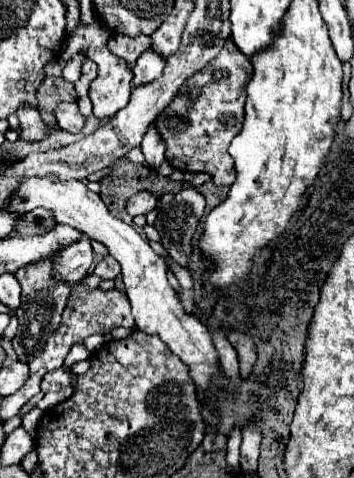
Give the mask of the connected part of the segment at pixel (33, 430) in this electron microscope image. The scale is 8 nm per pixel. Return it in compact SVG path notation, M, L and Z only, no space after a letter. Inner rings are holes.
M31 410L22 420L22 426L31 433L34 441L37 436L37 425L39 425L43 413L42 410Z

